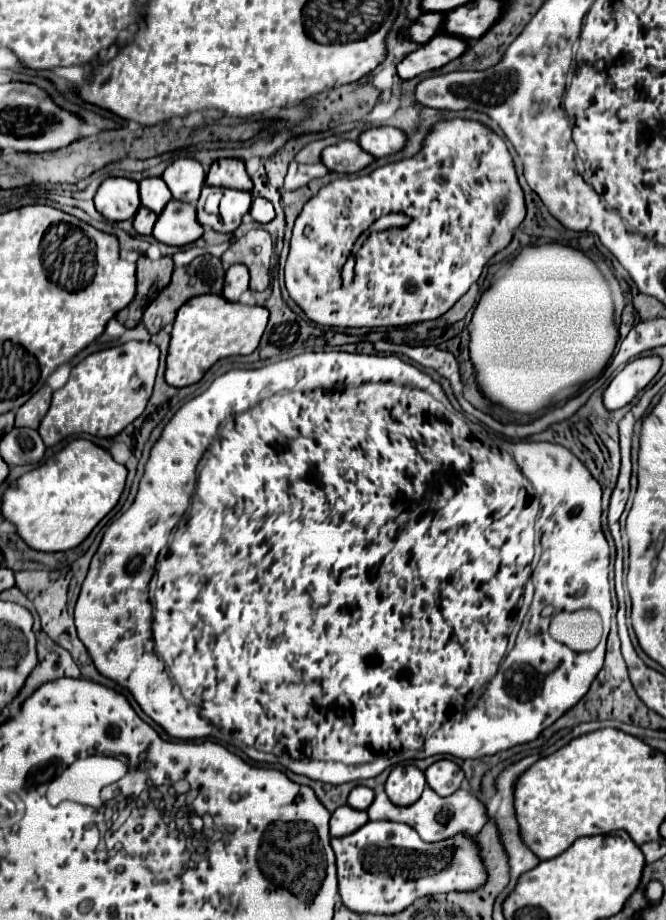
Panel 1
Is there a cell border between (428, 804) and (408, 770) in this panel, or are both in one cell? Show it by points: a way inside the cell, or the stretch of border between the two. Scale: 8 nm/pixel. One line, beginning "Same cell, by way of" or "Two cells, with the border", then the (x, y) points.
Two cells, with the border (384, 790), (392, 804), (396, 806), (411, 806), (420, 799), (427, 785)

